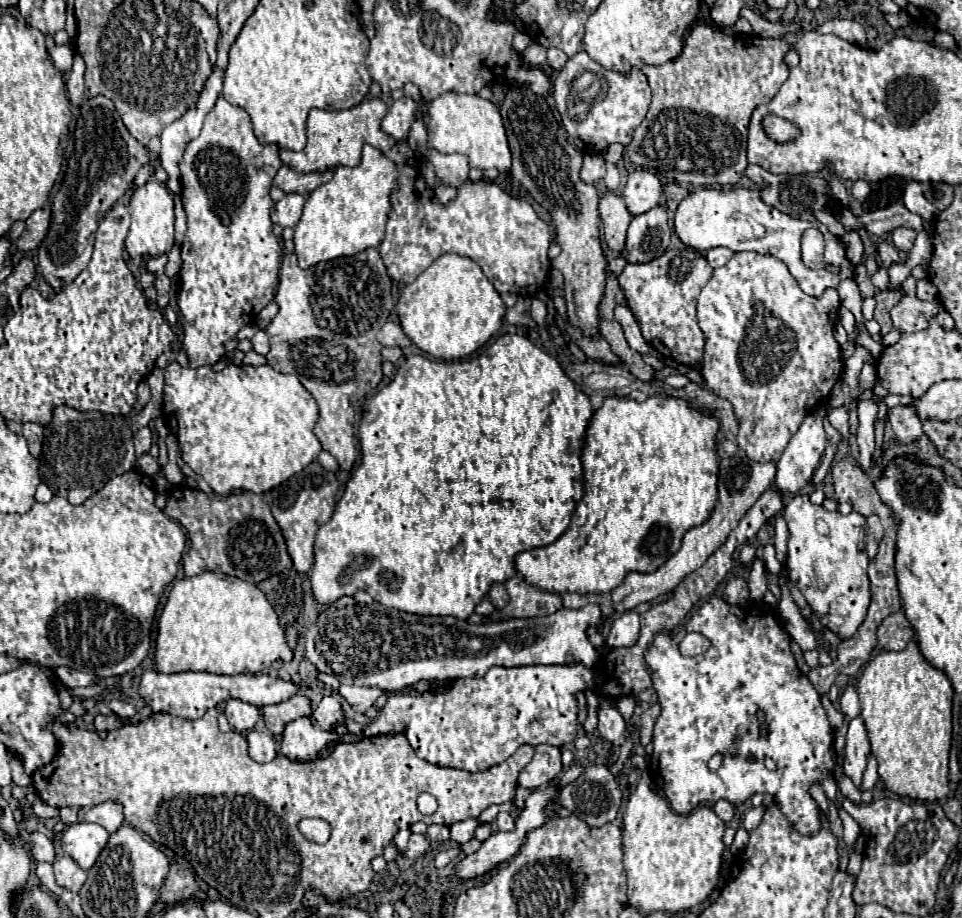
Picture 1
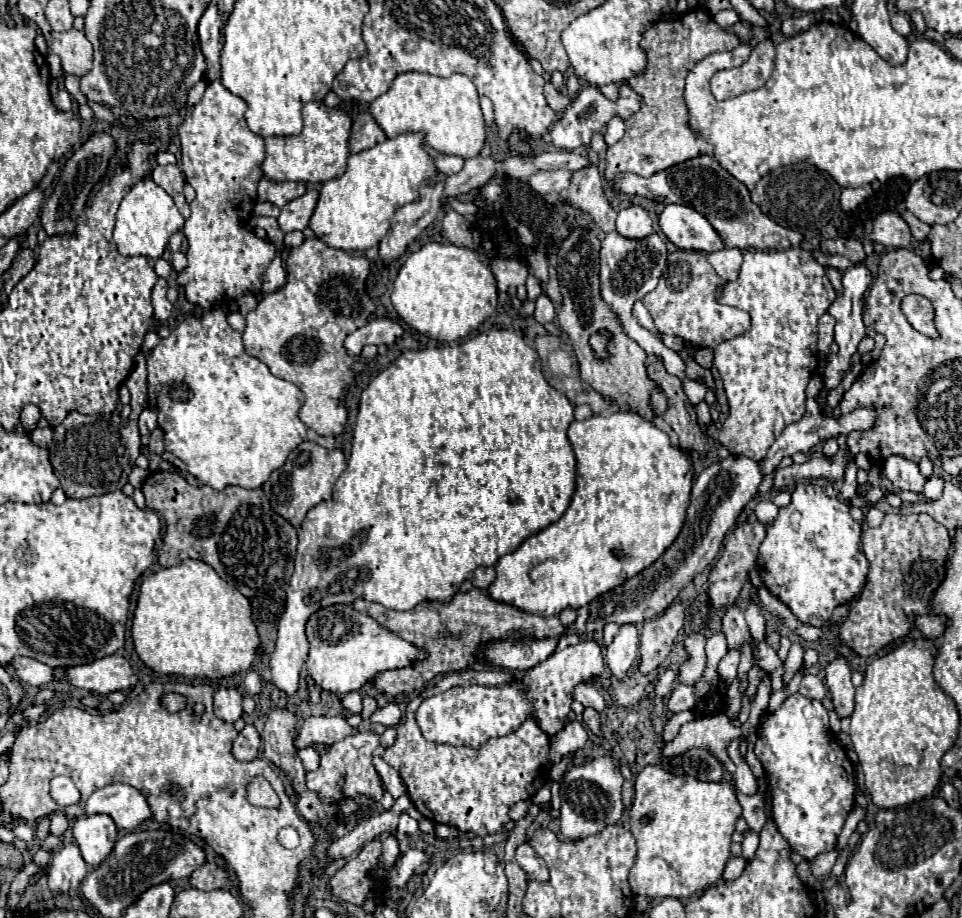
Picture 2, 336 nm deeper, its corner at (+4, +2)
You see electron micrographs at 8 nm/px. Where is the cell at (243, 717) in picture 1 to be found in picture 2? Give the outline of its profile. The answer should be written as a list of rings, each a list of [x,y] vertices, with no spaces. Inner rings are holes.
[[[220,688],[214,694],[214,714],[220,720],[236,722],[244,714],[240,692],[236,688]]]

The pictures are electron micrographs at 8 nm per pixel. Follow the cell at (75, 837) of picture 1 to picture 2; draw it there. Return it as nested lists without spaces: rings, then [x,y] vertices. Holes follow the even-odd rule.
[[[106,814],[94,816],[80,816],[74,822],[72,836],[82,852],[82,858],[90,866],[98,866],[114,848],[118,838],[116,824]]]

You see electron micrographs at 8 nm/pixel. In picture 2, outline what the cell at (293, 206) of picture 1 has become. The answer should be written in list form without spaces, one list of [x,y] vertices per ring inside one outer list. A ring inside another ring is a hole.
[[[308,190],[304,196],[288,202],[282,206],[280,216],[278,216],[278,226],[282,232],[292,232],[292,230],[304,230],[308,226],[308,220],[316,208],[318,202],[318,192]]]

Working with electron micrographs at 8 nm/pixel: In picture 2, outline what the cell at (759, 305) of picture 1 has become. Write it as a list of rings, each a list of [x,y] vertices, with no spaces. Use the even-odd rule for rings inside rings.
[[[788,248],[788,250],[748,250],[744,254],[744,264],[734,282],[722,286],[718,302],[746,310],[752,318],[752,326],[742,336],[736,336],[724,346],[714,350],[714,366],[720,372],[730,416],[724,422],[718,442],[728,448],[734,456],[748,456],[750,460],[762,460],[766,450],[778,438],[778,434],[792,422],[804,416],[804,390],[808,380],[818,368],[818,318],[830,308],[836,294],[826,276],[826,266],[822,266],[808,250]]]

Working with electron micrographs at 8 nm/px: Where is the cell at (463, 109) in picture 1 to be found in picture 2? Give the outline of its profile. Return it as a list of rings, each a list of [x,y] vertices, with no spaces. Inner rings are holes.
[[[420,72],[400,74],[396,76],[392,88],[370,104],[370,114],[388,138],[422,132],[424,144],[442,154],[474,158],[488,142],[488,126],[480,110],[476,86],[464,74],[452,74],[448,78]]]

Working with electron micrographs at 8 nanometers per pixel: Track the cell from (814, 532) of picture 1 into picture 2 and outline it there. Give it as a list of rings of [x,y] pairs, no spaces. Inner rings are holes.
[[[806,482],[806,484],[798,484],[794,488],[790,506],[780,508],[778,518],[766,528],[766,538],[760,546],[760,556],[758,556],[760,578],[762,578],[764,586],[780,602],[784,602],[792,610],[792,614],[804,624],[812,624],[812,626],[820,628],[832,616],[836,606],[850,604],[856,596],[862,594],[862,590],[866,586],[870,562],[860,548],[862,528],[858,522],[852,520],[848,510],[850,508],[846,502],[826,496],[826,492],[820,486]]]

